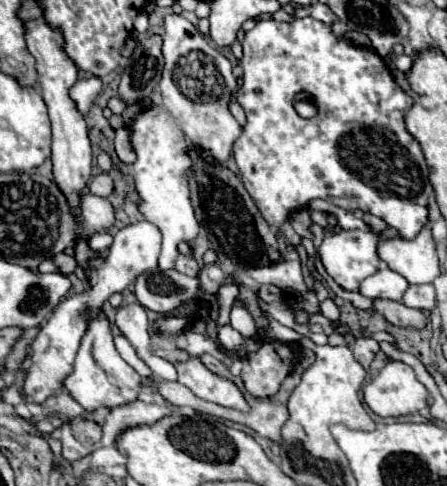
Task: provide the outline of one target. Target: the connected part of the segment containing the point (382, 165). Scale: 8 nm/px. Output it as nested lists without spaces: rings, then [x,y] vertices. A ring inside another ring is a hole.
[[[310,16],[302,18],[302,20],[290,20],[290,22],[274,22],[274,20],[262,20],[258,22],[250,32],[246,32],[246,38],[244,38],[244,58],[242,58],[242,70],[244,70],[244,84],[240,88],[240,94],[236,96],[238,104],[244,108],[246,112],[246,126],[244,126],[244,132],[242,136],[234,142],[234,158],[236,158],[236,164],[240,168],[240,178],[244,182],[244,188],[248,190],[248,194],[256,200],[264,220],[278,228],[284,220],[290,218],[290,214],[294,210],[300,210],[304,208],[310,200],[317,198],[327,200],[333,204],[342,207],[348,211],[354,212],[357,209],[374,214],[378,218],[382,218],[388,226],[396,228],[400,232],[400,236],[404,238],[414,238],[422,228],[424,228],[424,222],[428,222],[428,194],[424,194],[426,190],[426,182],[428,180],[428,168],[426,168],[426,162],[422,158],[422,150],[420,150],[420,144],[418,140],[406,130],[406,124],[404,124],[404,116],[408,112],[408,108],[414,104],[412,96],[408,96],[392,78],[390,70],[386,68],[384,60],[374,52],[374,50],[368,50],[368,48],[360,48],[360,46],[354,46],[350,44],[348,40],[344,38],[338,38],[332,34],[332,28],[320,20],[314,20]],[[300,94],[306,94],[310,96],[316,106],[320,108],[318,116],[312,118],[312,120],[304,120],[296,114],[294,110],[294,100],[300,98]],[[308,126],[316,126],[316,136],[308,138],[308,134],[304,130],[308,130]]]

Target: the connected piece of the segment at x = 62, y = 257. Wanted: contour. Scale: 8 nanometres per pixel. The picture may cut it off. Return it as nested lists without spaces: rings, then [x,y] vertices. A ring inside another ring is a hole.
[[[60,252],[60,254],[56,254],[56,256],[52,258],[52,262],[58,266],[58,272],[64,274],[64,276],[68,276],[68,274],[72,274],[72,272],[76,270],[76,260],[72,258],[72,254]]]

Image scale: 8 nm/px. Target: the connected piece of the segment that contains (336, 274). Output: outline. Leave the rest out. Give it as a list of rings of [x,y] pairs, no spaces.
[[[342,230],[342,232],[336,232],[336,234],[328,236],[328,238],[324,238],[322,244],[320,244],[320,248],[316,252],[318,252],[318,256],[320,256],[322,266],[326,268],[326,272],[344,290],[358,292],[360,282],[366,276],[372,276],[374,272],[378,272],[378,268],[380,268],[380,258],[376,254],[378,240],[380,238],[374,232],[368,232],[368,230]]]

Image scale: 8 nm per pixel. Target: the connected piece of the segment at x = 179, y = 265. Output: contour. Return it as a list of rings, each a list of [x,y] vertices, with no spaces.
[[[178,254],[174,268],[176,268],[178,272],[182,272],[182,274],[188,274],[188,276],[198,276],[198,272],[200,272],[200,268],[198,268],[198,264],[196,264],[196,260],[194,260],[192,254],[190,254],[190,256]]]

